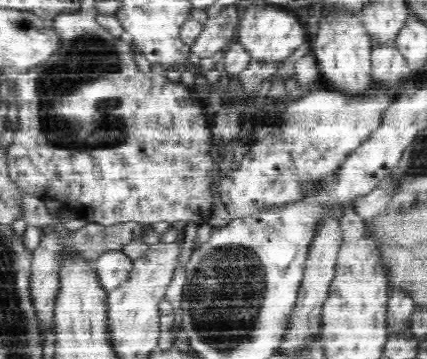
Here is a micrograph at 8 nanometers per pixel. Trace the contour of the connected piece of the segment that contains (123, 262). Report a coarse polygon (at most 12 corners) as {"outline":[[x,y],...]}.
{"outline":[[121,250],[103,252],[94,260],[105,293],[119,287],[132,261]]}

